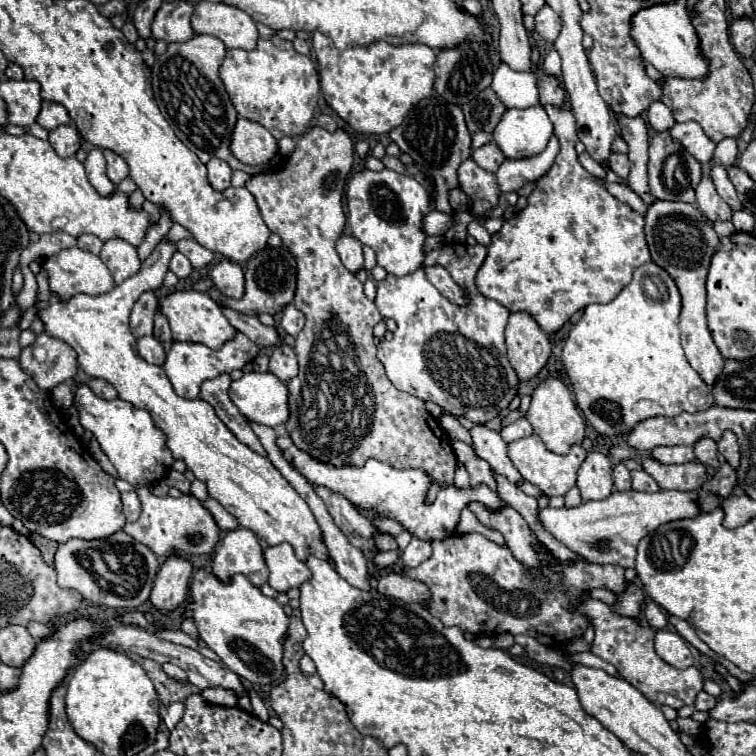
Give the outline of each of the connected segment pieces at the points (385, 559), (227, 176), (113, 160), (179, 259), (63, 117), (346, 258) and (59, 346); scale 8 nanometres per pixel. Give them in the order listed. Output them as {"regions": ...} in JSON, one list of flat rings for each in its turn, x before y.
{"regions":[[[389,550,389,552,379,552,379,554,375,556,375,566,379,566,379,568,391,566,391,564,395,564,395,562,399,560,399,556,401,556,401,550]],[[211,158,207,162,207,178,209,178,209,184,213,190,227,190,229,184,231,184,231,168,227,162,219,160,219,158]],[[105,150,105,160,107,160,107,176,109,176,109,180,117,186,123,178,127,178,129,176,129,166,127,166,127,162,119,156,119,154,115,154,115,152,111,152,111,150]],[[175,252,173,254,173,258,171,258,171,264,169,264,169,268,177,274,177,278,187,278,191,272,193,272,193,266,191,266,191,262,181,254,181,252]],[[43,102,43,108,37,116,37,124,41,124,45,130,55,130,59,126,65,126,65,124,71,124,71,118,67,114,67,110,57,104,57,102]],[[343,234,343,236,337,240,335,248,337,248,337,254,339,254,343,266,345,266,349,272,355,272,355,270,359,270,359,268,363,266,363,244,361,244,355,236]],[[47,332,37,336,33,346,23,348,19,364,43,390,51,390,61,382,71,382,77,372,75,350]]]}

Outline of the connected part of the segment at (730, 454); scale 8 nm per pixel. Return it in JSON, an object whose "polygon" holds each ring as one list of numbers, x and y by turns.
{"polygon":[[725,432,717,446,719,446,719,452,723,454,725,462,737,470,739,468,739,446,737,446,735,434,733,432]]}

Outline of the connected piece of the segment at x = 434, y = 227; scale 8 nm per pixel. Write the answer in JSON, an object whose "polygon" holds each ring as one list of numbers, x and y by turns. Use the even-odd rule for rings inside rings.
{"polygon":[[431,210,423,220,423,230,429,236,443,236,455,224,453,214,445,214,439,210]]}

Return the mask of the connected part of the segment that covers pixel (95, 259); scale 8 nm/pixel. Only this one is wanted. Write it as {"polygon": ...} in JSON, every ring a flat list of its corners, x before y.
{"polygon":[[67,248,61,250,61,254,55,254,51,258,47,258,41,266,47,272,47,280,49,280,49,288,53,294,59,294,59,298,63,302,67,302,69,298,73,298,75,294,91,294,91,296,99,296,109,292,115,284,113,284,113,276,107,270,107,266,99,260,99,256,85,252,81,248]]}

